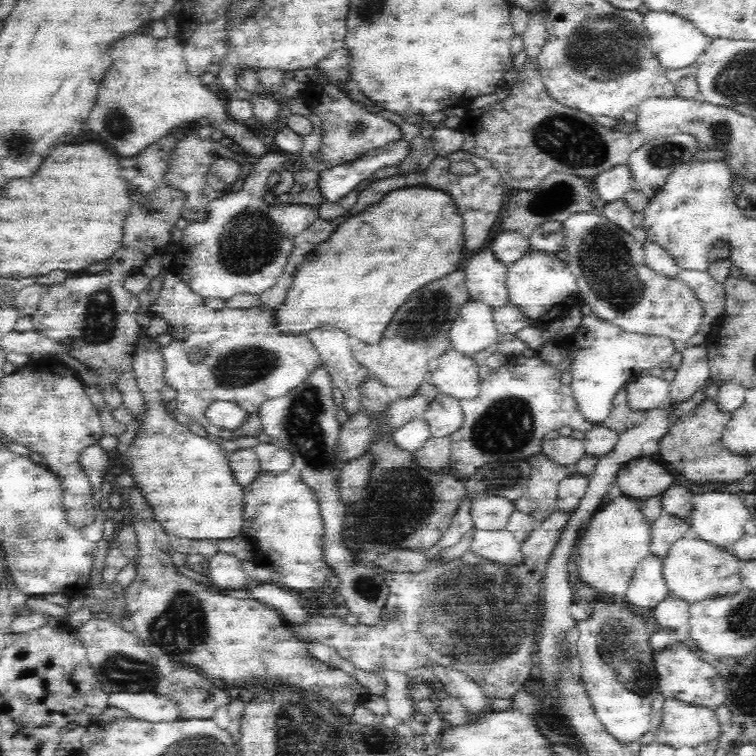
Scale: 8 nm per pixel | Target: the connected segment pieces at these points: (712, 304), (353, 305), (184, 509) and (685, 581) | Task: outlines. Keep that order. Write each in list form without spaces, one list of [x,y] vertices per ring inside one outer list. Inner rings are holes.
[[[680,269],[679,281],[696,295],[702,308],[702,322],[692,338],[686,340],[685,346],[704,346],[708,334],[720,316],[723,315],[723,284],[716,282],[708,271],[698,269]]]
[[[412,185],[409,187],[402,187],[390,191],[381,201],[368,205],[362,212],[356,213],[356,216],[349,215],[348,220],[344,221],[344,224],[340,224],[334,234],[316,248],[316,252],[308,258],[308,262],[302,264],[298,276],[296,276],[296,282],[286,298],[286,304],[278,308],[279,318],[281,318],[281,328],[285,332],[293,332],[293,334],[307,334],[314,326],[320,326],[320,324],[333,324],[341,330],[344,330],[351,339],[362,340],[367,344],[378,344],[385,336],[386,328],[393,322],[395,315],[402,309],[402,306],[408,302],[408,298],[422,290],[424,286],[432,284],[432,282],[438,282],[442,278],[446,278],[448,274],[458,271],[460,262],[465,259],[464,246],[466,246],[466,239],[464,239],[464,217],[454,201],[454,197],[446,190],[428,187],[425,185]]]
[[[141,336],[133,354],[132,370],[138,382],[143,400],[141,426],[132,442],[125,448],[126,459],[130,462],[129,473],[156,522],[173,537],[194,540],[216,540],[240,537],[242,532],[243,489],[232,478],[229,458],[220,442],[211,437],[194,435],[178,414],[169,413],[163,401],[165,386],[164,364],[161,347],[156,341]]]
[[[693,535],[674,542],[661,561],[662,576],[669,595],[688,604],[706,601],[710,598],[732,596],[743,589],[739,572],[745,562],[735,554],[698,540]]]

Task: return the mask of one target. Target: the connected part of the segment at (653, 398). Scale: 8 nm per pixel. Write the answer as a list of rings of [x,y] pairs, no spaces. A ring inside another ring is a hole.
[[[645,374],[625,387],[627,407],[636,412],[658,408],[667,399],[668,382],[662,377]]]

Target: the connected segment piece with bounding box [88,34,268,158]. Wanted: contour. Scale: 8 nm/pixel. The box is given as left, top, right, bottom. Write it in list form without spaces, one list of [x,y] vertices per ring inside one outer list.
[[[168,35],[164,40],[153,36],[134,36],[116,42],[110,48],[112,66],[106,70],[98,100],[90,112],[90,130],[102,138],[102,144],[124,158],[142,154],[174,127],[184,122],[204,119],[211,126],[234,137],[246,154],[256,158],[268,151],[264,142],[246,126],[239,125],[227,114],[224,101],[206,88],[201,79],[188,72],[183,44],[179,36]]]

